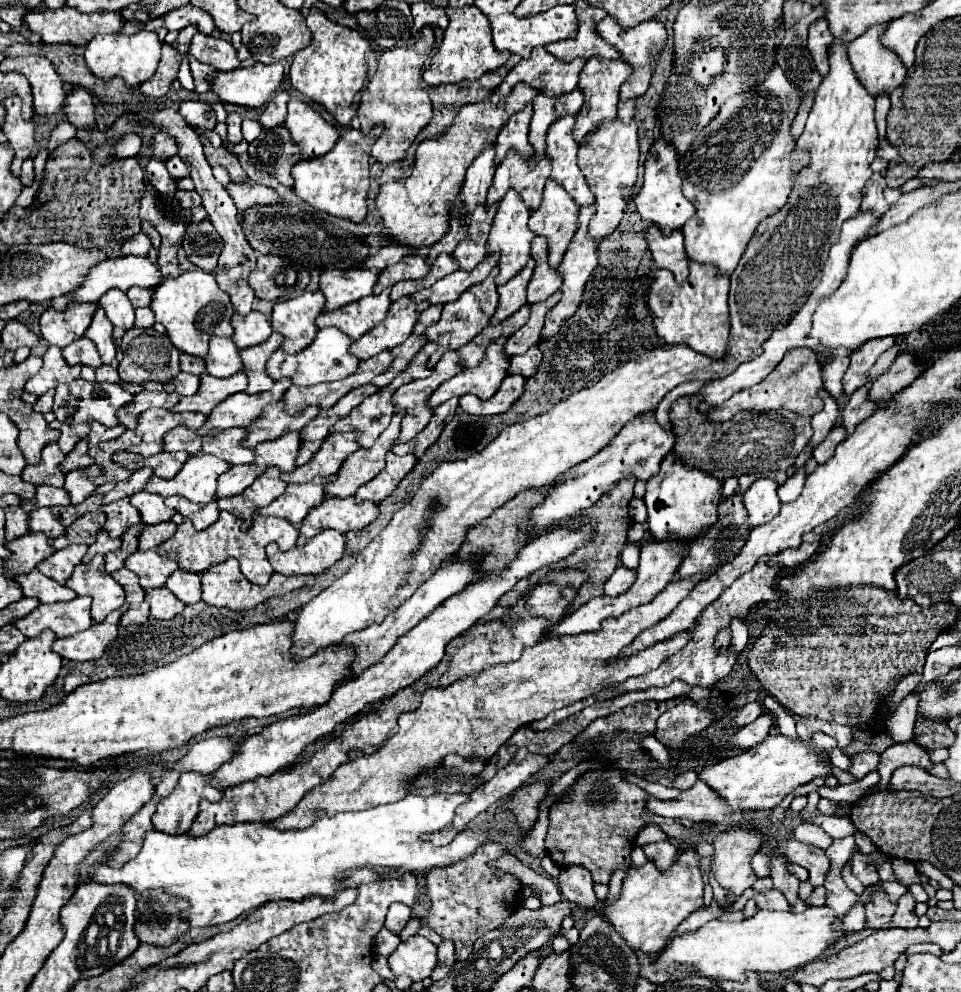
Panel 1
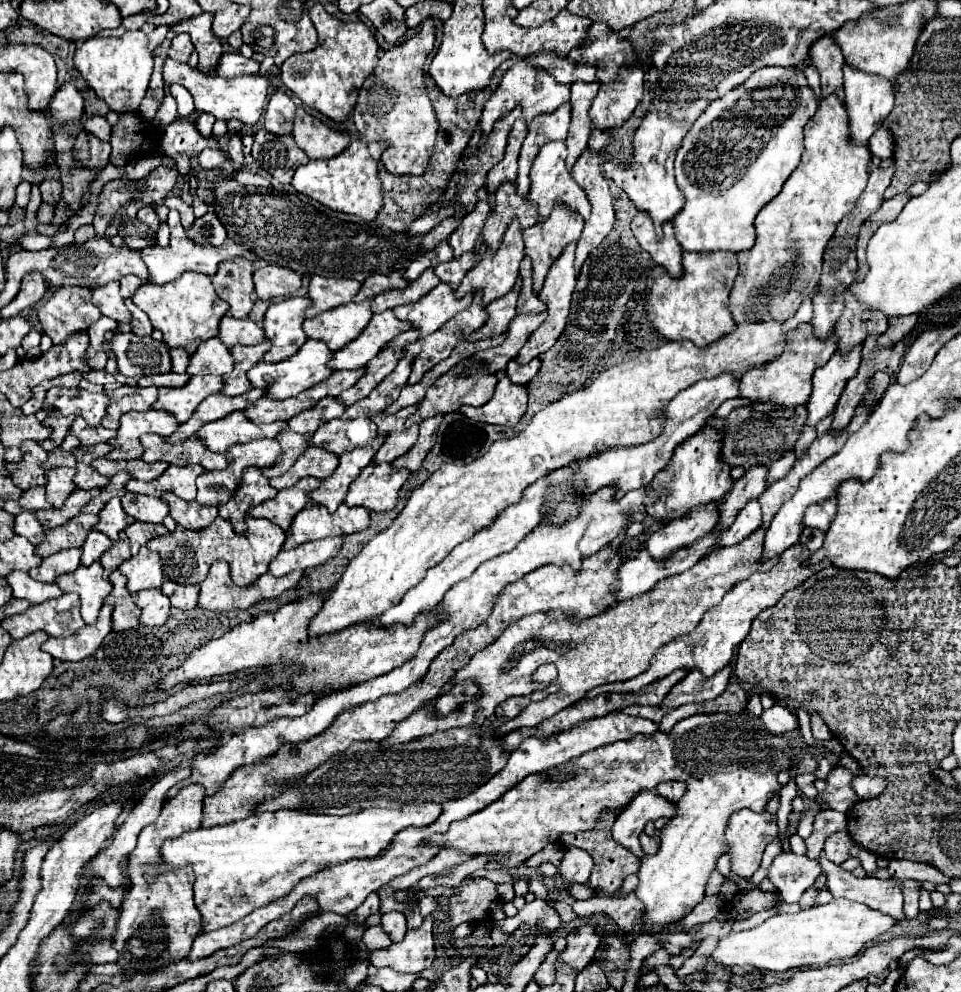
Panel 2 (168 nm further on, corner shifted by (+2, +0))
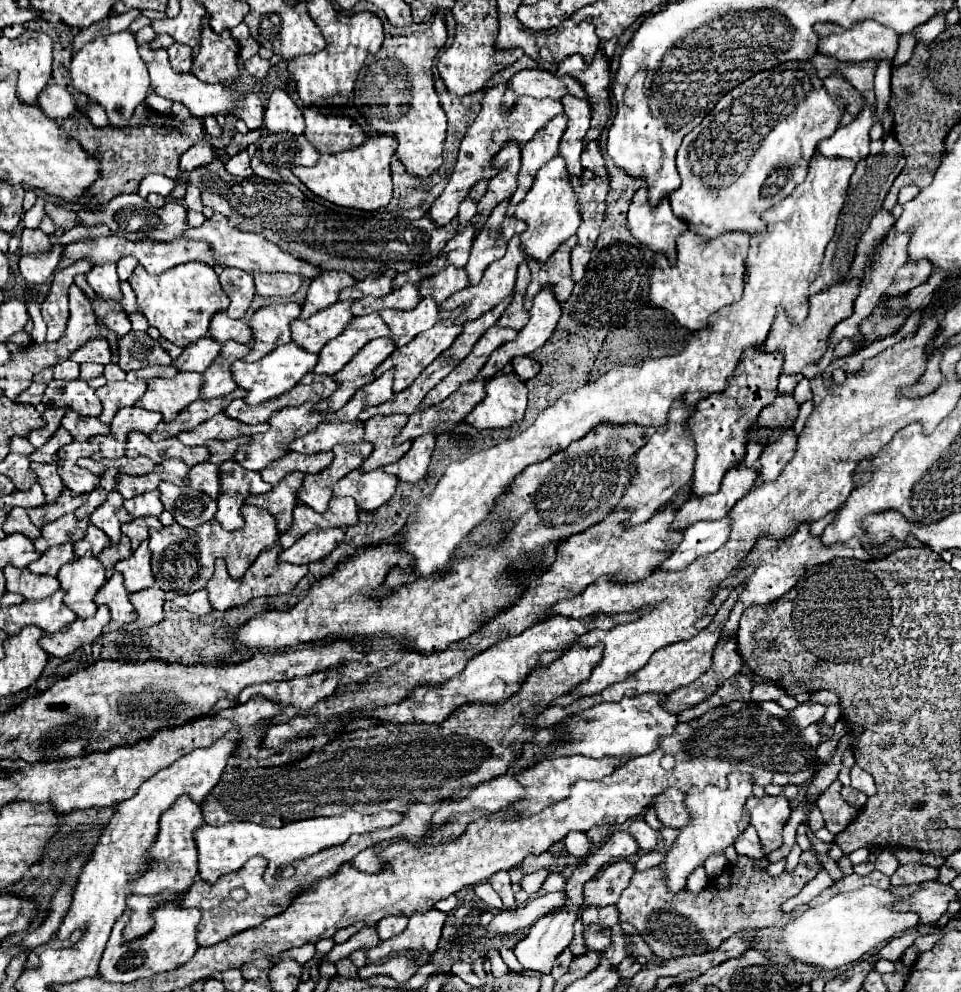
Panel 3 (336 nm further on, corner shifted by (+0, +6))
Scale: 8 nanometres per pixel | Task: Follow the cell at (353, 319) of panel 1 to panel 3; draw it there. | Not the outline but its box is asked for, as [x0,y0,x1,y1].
[291,300,353,352]

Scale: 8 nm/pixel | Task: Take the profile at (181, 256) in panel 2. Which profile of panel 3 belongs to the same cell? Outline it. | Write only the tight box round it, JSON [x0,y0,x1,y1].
[183,214,319,278]

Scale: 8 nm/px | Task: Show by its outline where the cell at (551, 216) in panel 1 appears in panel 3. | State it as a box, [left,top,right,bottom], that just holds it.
[525,236,579,310]

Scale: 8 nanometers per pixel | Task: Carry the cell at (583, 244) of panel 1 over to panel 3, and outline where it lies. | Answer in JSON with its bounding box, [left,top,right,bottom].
[479,286,561,378]

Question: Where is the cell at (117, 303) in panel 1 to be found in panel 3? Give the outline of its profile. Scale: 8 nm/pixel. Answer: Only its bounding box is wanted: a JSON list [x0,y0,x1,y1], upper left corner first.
[87,264,123,306]

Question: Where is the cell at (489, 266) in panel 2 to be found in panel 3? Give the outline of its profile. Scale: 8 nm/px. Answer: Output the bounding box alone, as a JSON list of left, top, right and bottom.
[439,236,525,320]

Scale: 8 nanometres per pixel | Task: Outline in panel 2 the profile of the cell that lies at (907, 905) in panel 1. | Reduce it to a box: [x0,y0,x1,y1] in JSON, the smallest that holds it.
[901,880,921,920]

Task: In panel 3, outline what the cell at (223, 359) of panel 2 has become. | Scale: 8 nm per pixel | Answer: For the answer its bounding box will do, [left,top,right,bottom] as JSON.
[173,336,221,372]

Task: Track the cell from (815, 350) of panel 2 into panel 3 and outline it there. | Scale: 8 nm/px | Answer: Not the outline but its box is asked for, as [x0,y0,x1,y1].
[761,278,859,374]

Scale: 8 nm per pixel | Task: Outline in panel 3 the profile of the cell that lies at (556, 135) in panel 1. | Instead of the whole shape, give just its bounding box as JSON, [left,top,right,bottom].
[515,154,581,260]

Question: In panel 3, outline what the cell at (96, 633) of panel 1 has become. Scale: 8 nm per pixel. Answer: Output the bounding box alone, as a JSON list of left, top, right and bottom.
[39,606,109,656]

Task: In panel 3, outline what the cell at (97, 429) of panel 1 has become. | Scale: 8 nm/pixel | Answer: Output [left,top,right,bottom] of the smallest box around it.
[61,410,109,440]

